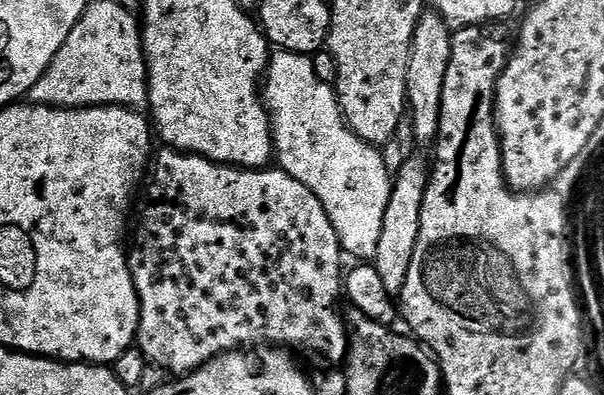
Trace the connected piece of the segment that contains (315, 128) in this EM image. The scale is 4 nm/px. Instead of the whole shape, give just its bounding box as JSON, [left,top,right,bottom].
[260,51,392,262]

